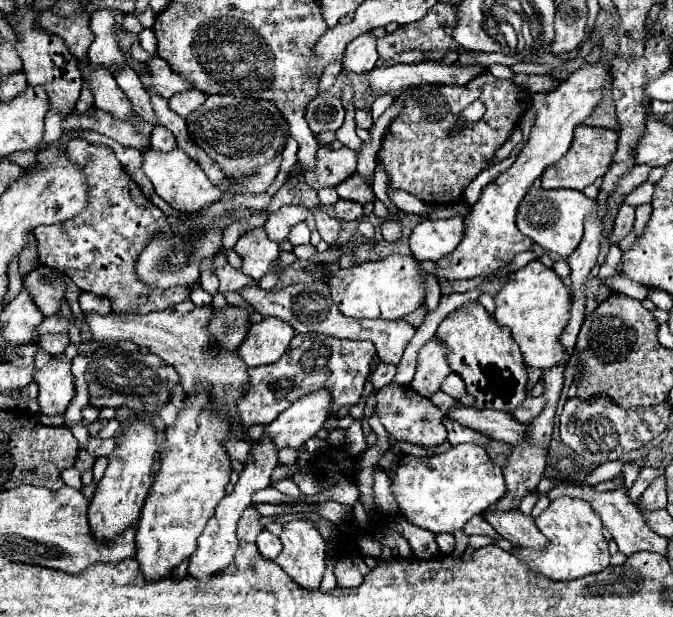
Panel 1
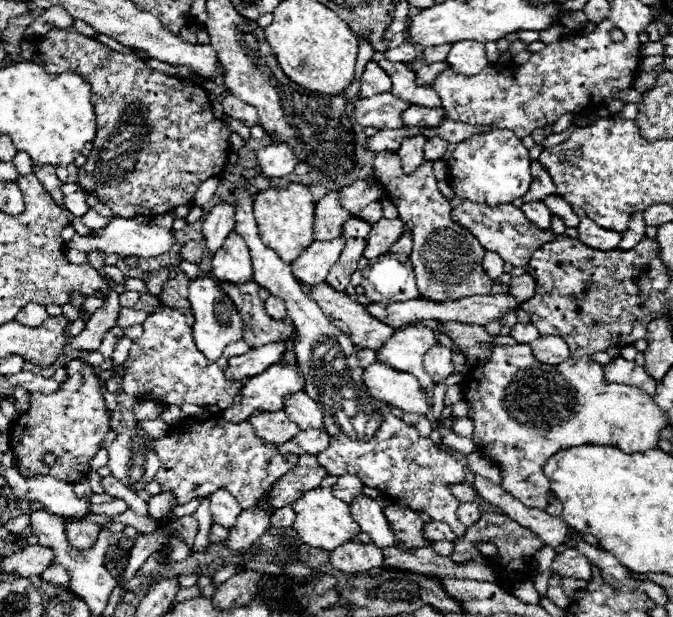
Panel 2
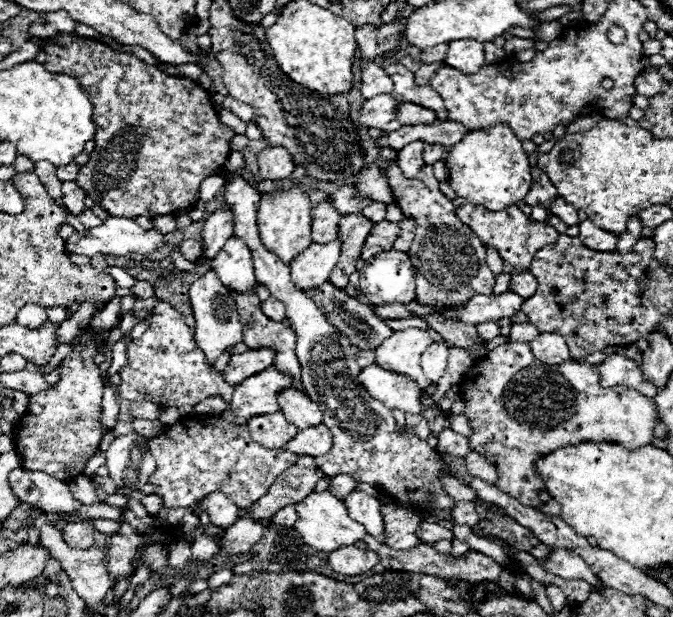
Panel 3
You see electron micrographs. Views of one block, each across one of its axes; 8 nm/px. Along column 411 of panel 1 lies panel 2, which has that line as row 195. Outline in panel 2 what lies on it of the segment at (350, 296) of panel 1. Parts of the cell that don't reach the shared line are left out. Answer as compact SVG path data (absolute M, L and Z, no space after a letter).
M290 182L288 186L272 186L268 190L258 192L254 196L254 216L258 222L262 242L274 248L274 252L278 252L278 256L288 264L292 264L314 242L314 200L310 188L304 186L302 182Z

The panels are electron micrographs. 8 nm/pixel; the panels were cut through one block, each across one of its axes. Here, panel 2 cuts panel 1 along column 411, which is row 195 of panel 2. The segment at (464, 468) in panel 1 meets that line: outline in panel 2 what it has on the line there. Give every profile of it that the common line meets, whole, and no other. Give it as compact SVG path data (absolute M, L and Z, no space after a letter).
M494 128L488 134L470 136L456 144L456 150L448 160L448 176L454 194L464 200L488 206L510 204L512 200L522 198L532 182L528 148L512 130L506 128Z

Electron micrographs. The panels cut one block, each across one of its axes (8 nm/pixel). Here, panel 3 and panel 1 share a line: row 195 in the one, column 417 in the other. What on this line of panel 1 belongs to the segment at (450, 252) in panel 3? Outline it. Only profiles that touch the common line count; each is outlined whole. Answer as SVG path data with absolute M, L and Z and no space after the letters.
M388 384L376 390L376 408L374 408L382 426L394 436L396 440L406 440L422 446L436 446L446 440L446 428L442 424L444 412L440 412L430 398L424 398L412 390L408 384Z

